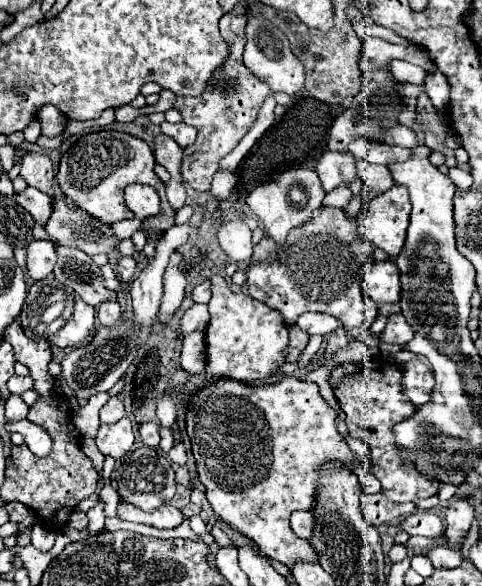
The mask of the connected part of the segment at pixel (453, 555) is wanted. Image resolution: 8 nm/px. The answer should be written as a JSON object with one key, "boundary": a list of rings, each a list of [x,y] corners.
{"boundary":[[[433,548],[429,552],[429,560],[433,562],[435,568],[457,568],[459,564],[463,564],[463,554],[459,550],[451,550],[451,548]]]}

